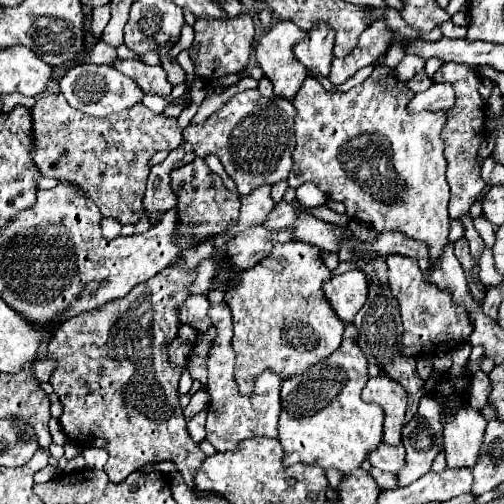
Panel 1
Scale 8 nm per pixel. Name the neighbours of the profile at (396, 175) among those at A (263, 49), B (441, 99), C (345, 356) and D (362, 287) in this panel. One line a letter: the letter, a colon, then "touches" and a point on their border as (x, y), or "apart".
A: touches (300, 87)
B: touches (422, 110)
C: apart
D: apart

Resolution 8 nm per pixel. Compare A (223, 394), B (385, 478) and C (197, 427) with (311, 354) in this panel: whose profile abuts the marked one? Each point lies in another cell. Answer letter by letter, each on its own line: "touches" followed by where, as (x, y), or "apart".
A: touches (253, 379)
B: apart
C: apart

